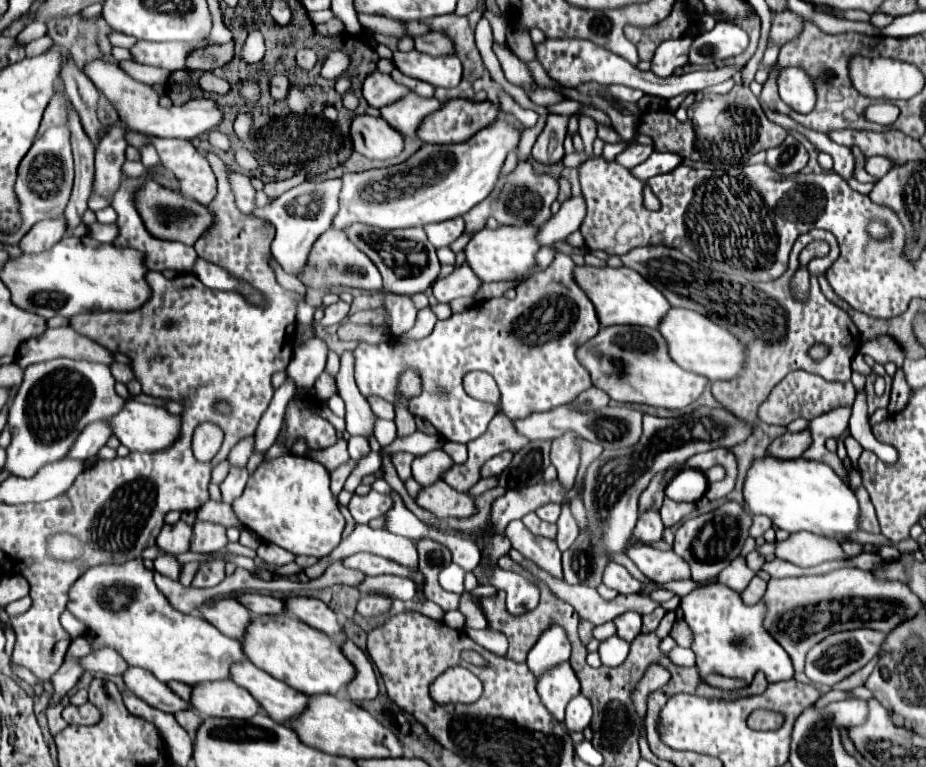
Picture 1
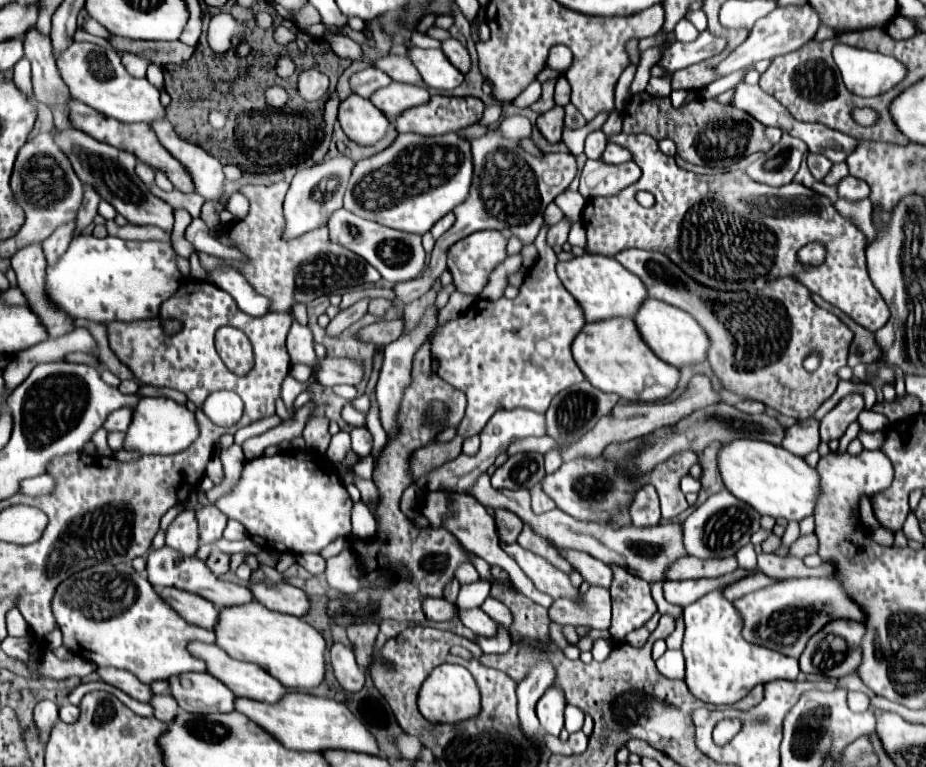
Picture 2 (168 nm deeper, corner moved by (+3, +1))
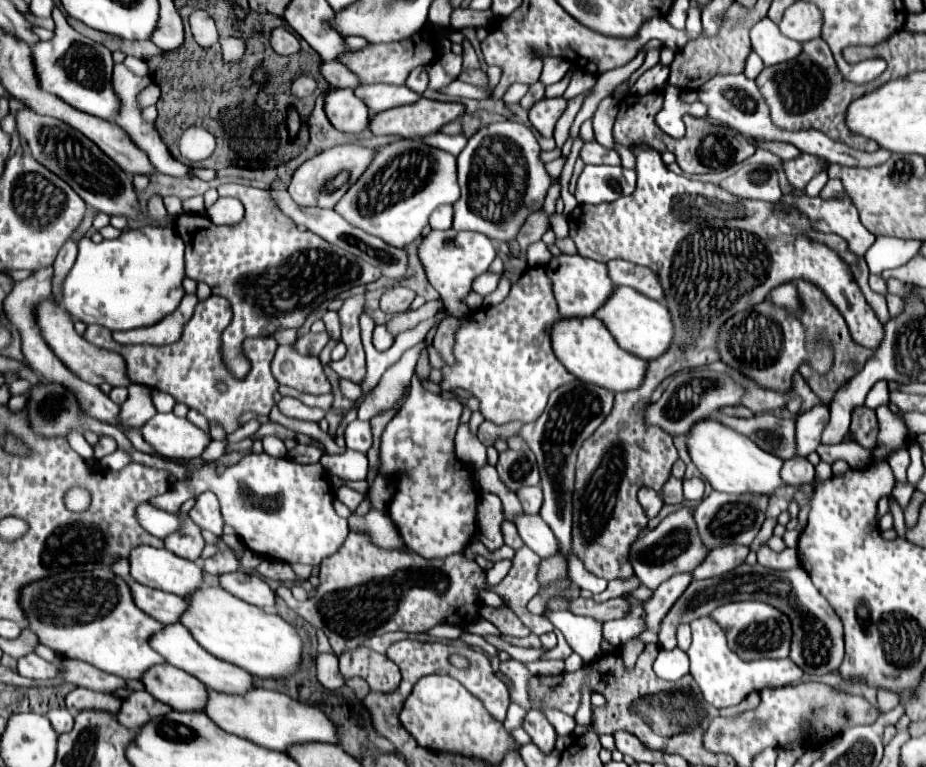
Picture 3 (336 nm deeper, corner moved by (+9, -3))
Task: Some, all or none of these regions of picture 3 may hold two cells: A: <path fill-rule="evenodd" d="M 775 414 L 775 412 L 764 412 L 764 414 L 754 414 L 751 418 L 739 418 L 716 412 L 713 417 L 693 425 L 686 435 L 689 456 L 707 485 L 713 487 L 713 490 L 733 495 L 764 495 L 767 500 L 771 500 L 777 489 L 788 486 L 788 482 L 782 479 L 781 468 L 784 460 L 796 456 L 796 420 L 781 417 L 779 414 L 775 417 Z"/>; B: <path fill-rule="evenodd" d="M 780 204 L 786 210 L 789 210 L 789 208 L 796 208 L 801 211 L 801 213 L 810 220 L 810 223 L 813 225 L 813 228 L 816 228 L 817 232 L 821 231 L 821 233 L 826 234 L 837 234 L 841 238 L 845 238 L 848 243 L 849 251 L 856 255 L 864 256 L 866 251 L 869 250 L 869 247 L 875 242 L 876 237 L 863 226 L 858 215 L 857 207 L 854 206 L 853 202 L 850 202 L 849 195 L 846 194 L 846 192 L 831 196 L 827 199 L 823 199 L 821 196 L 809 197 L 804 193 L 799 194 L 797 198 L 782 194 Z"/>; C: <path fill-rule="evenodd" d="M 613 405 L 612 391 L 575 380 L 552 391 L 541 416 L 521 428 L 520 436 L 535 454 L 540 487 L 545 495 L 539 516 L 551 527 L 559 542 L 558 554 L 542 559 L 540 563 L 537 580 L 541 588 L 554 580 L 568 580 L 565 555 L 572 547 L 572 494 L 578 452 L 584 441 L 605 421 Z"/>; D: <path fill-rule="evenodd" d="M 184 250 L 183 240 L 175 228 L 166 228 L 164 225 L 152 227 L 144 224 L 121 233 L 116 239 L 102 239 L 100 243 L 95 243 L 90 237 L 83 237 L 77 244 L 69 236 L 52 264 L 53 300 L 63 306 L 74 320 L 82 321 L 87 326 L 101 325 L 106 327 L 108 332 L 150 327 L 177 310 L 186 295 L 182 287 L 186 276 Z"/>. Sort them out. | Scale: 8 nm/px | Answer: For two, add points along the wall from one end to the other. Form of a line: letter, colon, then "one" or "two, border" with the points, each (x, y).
A: two, border (713, 417), (724, 425), (748, 436), (760, 448), (783, 460)
B: one
C: one
D: two, border (78, 244), (74, 263), (60, 282), (58, 301)

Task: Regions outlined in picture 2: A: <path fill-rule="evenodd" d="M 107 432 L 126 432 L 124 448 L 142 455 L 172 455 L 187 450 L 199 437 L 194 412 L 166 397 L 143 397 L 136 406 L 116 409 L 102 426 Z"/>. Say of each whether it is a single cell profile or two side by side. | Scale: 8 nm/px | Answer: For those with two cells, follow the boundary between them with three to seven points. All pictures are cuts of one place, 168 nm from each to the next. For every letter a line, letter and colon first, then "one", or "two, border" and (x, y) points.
A: two, border (134, 406), (131, 411), (132, 418), (126, 428), (126, 432)

